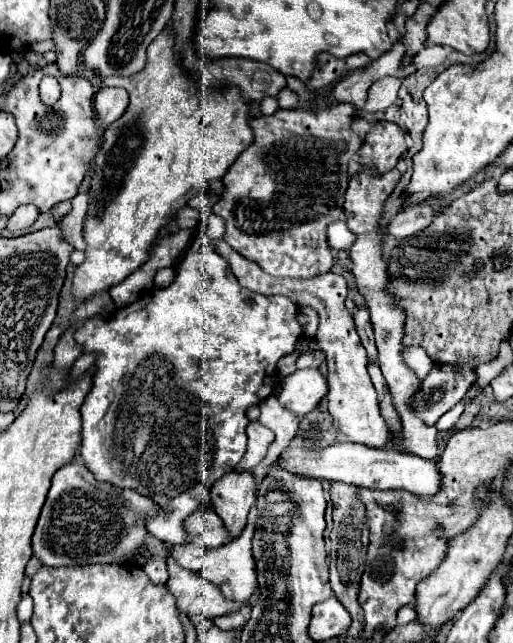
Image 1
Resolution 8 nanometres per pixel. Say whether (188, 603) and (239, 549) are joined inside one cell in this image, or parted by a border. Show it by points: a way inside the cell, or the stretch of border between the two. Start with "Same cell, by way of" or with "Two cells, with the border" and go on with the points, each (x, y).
Two cells, with the border (169, 555), (172, 555), (182, 568), (197, 572), (202, 578), (217, 586), (228, 600), (233, 600), (233, 603), (240, 603), (241, 607)

